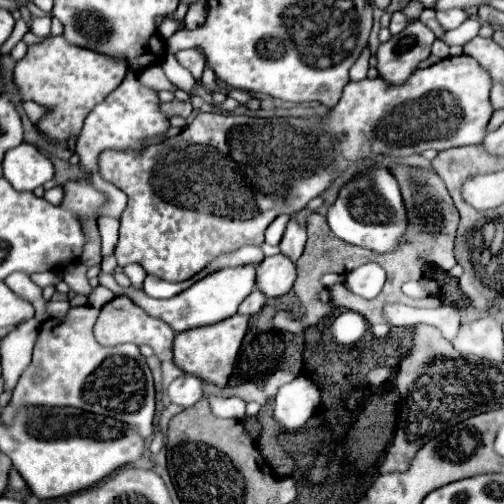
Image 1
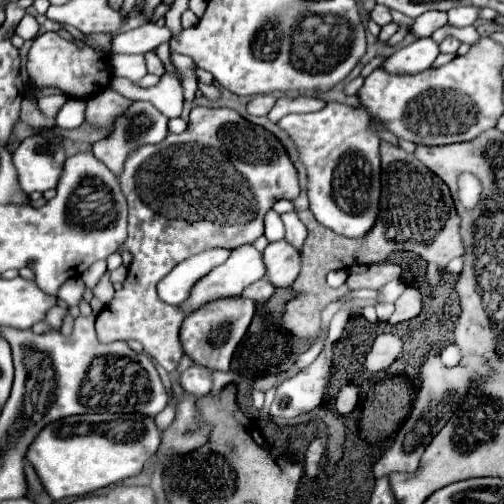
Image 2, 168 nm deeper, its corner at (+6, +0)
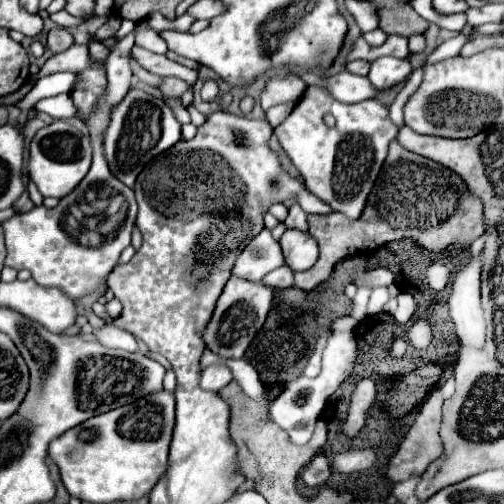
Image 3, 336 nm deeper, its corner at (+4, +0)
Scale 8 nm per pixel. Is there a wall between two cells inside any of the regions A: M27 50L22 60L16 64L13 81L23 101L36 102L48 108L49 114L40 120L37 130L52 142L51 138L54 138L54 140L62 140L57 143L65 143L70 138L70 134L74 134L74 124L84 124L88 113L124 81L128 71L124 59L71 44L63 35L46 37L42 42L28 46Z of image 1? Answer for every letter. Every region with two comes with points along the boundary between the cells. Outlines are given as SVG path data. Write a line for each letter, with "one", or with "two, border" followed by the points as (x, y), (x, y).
A: one

